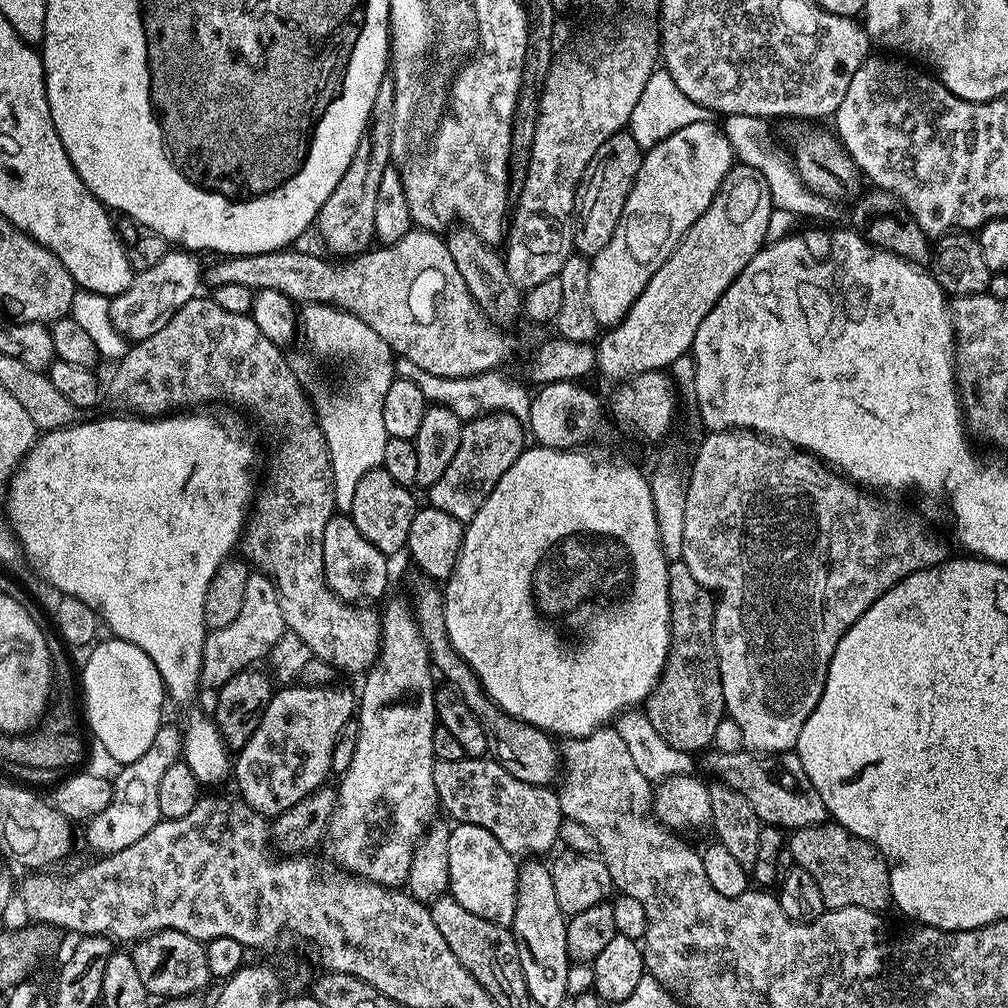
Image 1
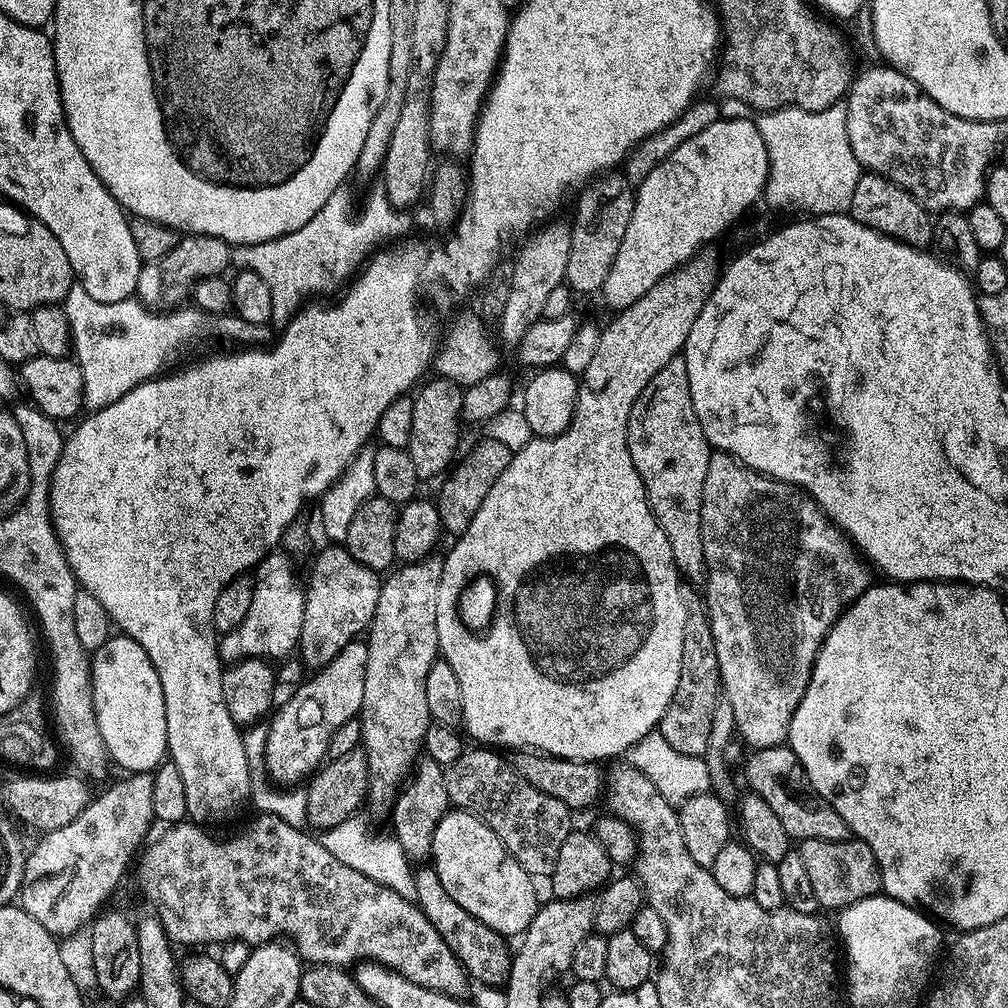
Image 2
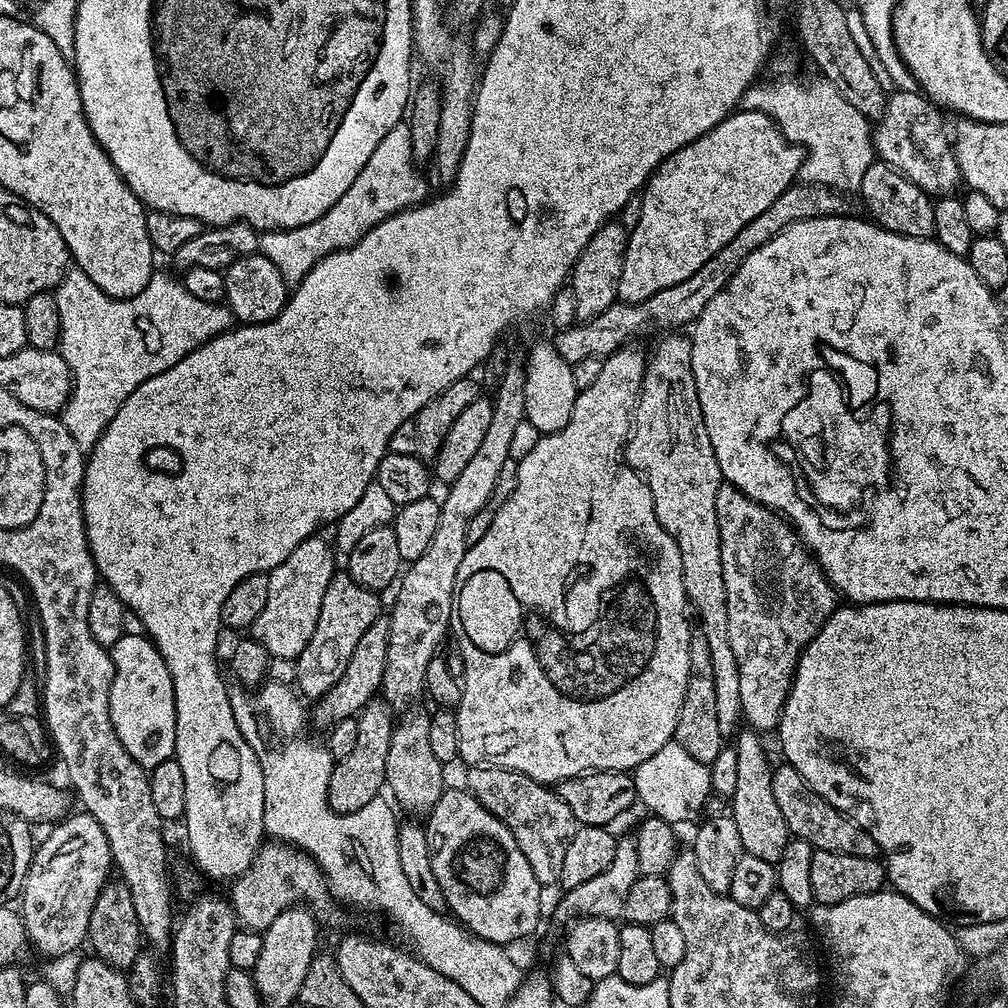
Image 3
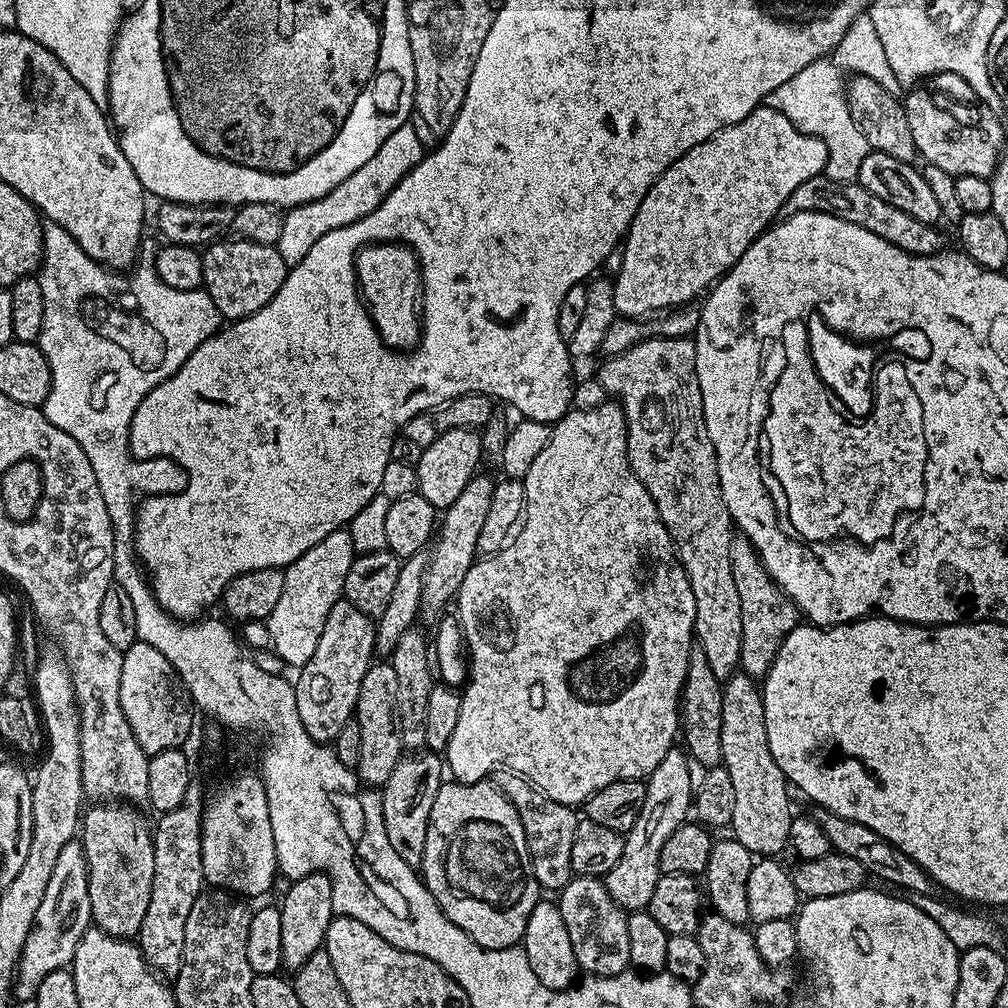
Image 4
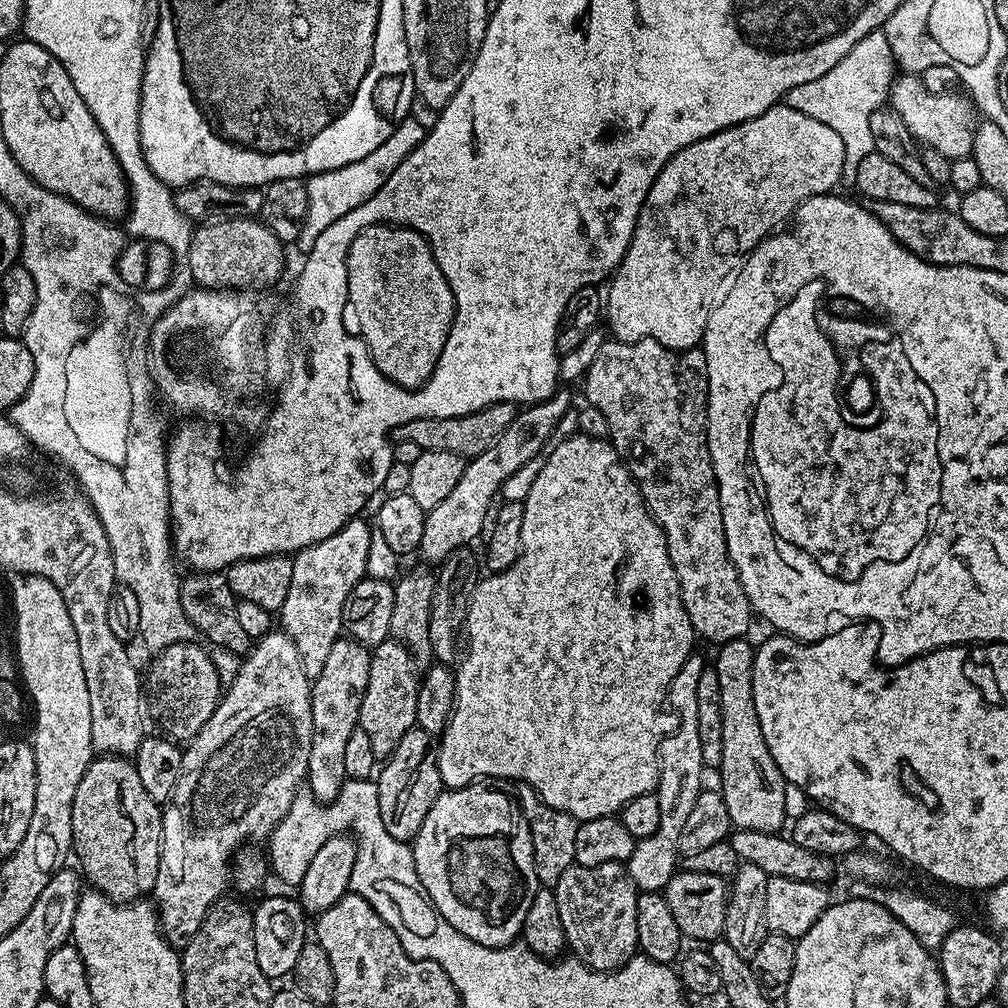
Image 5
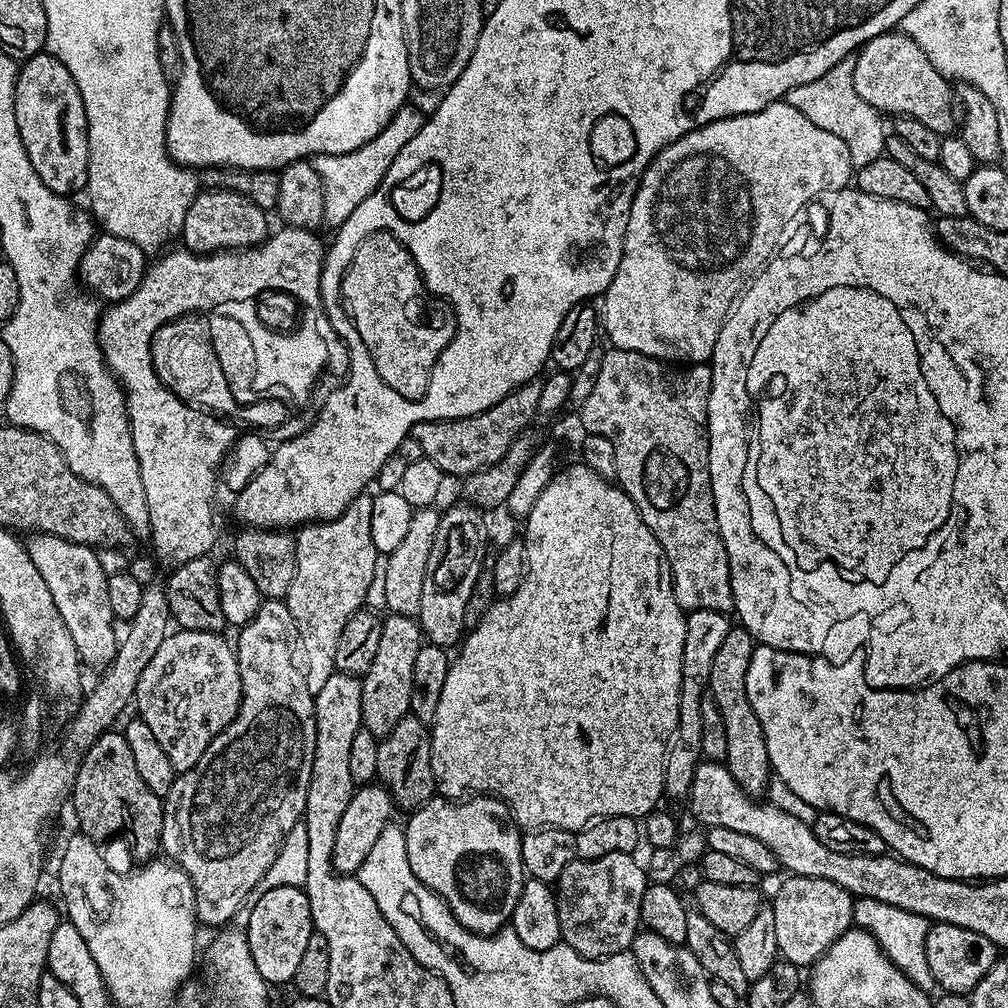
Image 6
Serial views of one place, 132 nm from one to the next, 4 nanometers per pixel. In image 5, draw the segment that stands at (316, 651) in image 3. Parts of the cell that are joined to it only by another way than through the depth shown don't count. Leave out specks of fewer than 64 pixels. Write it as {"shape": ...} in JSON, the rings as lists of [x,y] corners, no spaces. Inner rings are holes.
{"shape":[[[338,639],[330,646],[322,674],[312,680],[312,737],[306,788],[317,804],[331,804],[344,785],[346,745],[360,723],[362,694],[366,694],[366,682],[370,678],[371,657],[371,651],[356,640]]]}

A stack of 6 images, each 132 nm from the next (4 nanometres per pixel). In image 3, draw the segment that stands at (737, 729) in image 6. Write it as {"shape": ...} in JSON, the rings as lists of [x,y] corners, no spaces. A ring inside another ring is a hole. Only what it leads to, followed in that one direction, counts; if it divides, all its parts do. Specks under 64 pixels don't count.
{"shape":[[[755,730],[737,731],[734,736],[734,747],[737,752],[737,786],[730,799],[732,820],[736,823],[736,836],[740,839],[739,847],[747,855],[762,858],[762,862],[776,865],[782,858],[782,850],[786,850],[786,842],[790,833],[782,818],[782,810],[778,810],[778,802],[774,802],[772,790],[773,765],[768,764],[768,756],[764,753],[761,733]]]}

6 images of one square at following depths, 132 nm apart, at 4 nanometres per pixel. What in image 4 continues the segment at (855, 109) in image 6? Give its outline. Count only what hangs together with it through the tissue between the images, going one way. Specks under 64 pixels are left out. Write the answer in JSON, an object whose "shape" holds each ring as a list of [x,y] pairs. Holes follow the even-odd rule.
{"shape":[[[867,14],[859,16],[854,26],[846,30],[842,42],[832,53],[823,56],[821,60],[815,60],[810,66],[806,66],[806,70],[798,70],[798,74],[794,74],[790,82],[782,82],[782,86],[778,86],[778,90],[768,96],[766,104],[767,107],[786,114],[786,118],[790,118],[790,122],[794,122],[798,130],[822,138],[822,142],[826,142],[828,161],[823,175],[838,182],[852,182],[859,177],[862,158],[866,158],[870,149],[866,134],[862,134],[862,130],[854,126],[854,118],[850,118],[844,72],[869,76],[881,81],[889,90],[897,87],[894,70],[882,50],[882,41],[878,39],[878,29]]]}

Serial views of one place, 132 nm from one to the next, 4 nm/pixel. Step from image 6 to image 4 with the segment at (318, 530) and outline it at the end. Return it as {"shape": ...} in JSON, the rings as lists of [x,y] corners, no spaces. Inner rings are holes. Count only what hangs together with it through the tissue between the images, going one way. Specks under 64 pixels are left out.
{"shape":[[[341,530],[326,534],[318,546],[310,546],[306,554],[283,569],[282,595],[278,597],[274,610],[270,610],[266,623],[272,648],[289,669],[299,670],[314,658],[318,638],[322,638],[322,626],[326,626],[326,614],[330,614],[332,607],[343,597],[346,574],[357,555],[351,534]]]}

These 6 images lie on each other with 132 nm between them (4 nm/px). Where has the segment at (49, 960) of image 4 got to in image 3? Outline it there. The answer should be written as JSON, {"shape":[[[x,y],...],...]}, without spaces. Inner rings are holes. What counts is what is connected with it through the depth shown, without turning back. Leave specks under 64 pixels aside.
{"shape":[[[85,815],[83,817],[84,821],[81,824],[68,824],[69,822],[60,822],[51,829],[52,833],[45,838],[44,841],[39,841],[38,847],[35,849],[34,855],[31,860],[31,864],[28,868],[27,874],[24,878],[24,887],[18,897],[19,903],[24,903],[24,908],[22,907],[22,915],[24,918],[24,929],[28,931],[28,938],[33,949],[36,948],[44,956],[64,956],[67,952],[72,952],[76,947],[79,946],[80,940],[82,944],[82,936],[85,930],[90,926],[90,914],[94,910],[94,902],[98,902],[98,894],[104,889],[105,884],[109,883],[110,876],[108,876],[108,871],[111,873],[113,871],[114,865],[112,862],[112,851],[108,845],[108,839],[106,834],[102,830],[102,826],[96,824],[96,819],[93,816]]]}

